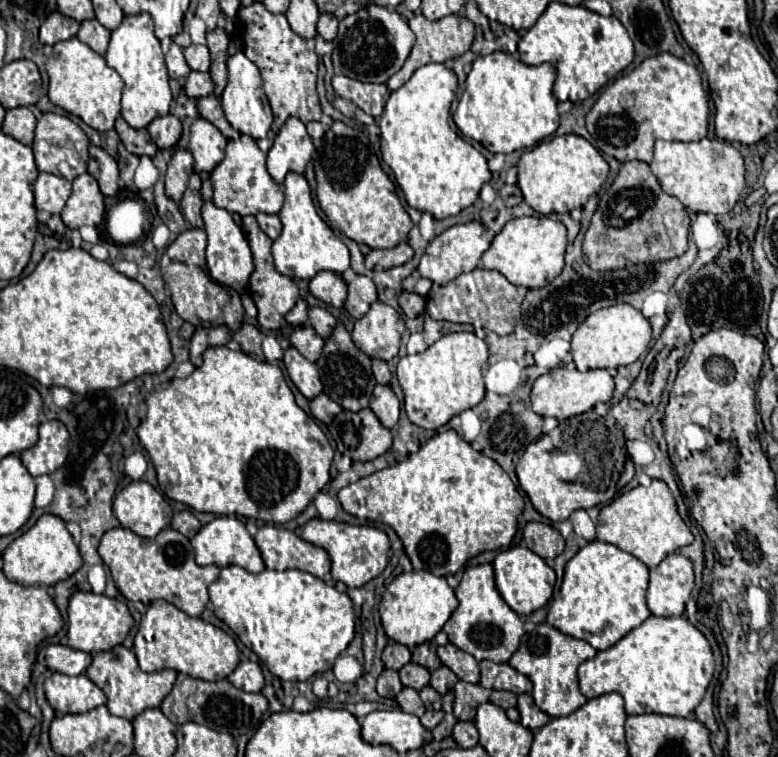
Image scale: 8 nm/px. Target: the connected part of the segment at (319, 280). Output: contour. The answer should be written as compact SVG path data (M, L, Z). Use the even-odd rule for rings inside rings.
M319 272L309 282L309 292L325 304L341 308L347 298L347 284L341 276L333 276L333 272Z

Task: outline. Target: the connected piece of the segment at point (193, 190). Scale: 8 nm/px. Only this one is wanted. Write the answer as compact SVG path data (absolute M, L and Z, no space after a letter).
M197 172L191 174L189 178L189 186L179 202L181 212L185 216L185 220L193 226L193 228L203 228L203 218L201 218L201 208L203 208L203 198L201 198L201 178Z

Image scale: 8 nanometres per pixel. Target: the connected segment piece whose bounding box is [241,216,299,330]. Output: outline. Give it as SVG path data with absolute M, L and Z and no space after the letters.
M243 216L243 234L247 234L247 242L251 246L251 252L253 252L253 264L255 264L255 270L249 278L249 292L251 292L251 298L253 302L257 304L259 308L259 326L265 328L265 330L277 330L281 326L287 326L287 322L283 320L283 316L297 304L299 300L299 288L297 284L287 278L287 276L281 276L275 268L273 268L273 256L271 256L271 240L265 236L265 232L261 232L255 216Z

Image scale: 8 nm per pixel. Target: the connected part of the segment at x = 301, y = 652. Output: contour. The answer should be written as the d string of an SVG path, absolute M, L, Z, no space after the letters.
M227 566L221 570L219 580L209 588L209 596L215 616L259 656L273 676L281 680L309 680L315 674L327 672L355 636L355 612L349 596L301 570L263 570L251 574L241 566Z

